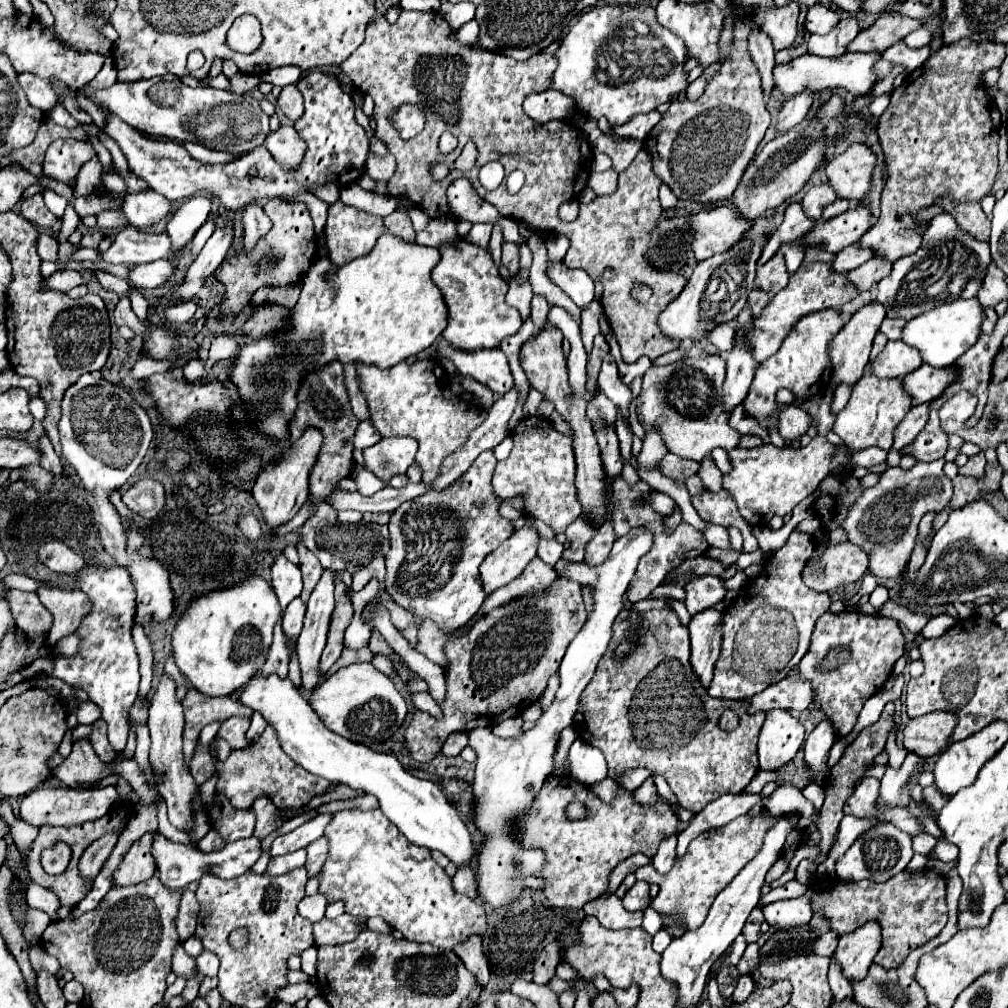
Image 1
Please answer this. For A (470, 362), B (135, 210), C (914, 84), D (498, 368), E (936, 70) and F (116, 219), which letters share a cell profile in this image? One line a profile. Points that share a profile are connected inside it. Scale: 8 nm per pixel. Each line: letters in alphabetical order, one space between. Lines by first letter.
A D
B
C E
F

